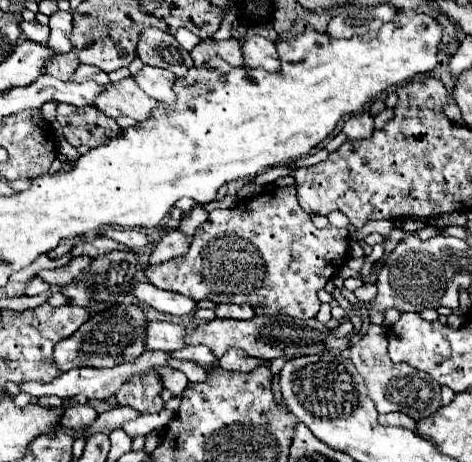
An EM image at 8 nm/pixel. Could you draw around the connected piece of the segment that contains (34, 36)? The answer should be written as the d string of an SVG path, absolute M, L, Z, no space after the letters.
M20 21L20 29L22 29L22 33L24 33L24 37L26 39L30 39L30 41L36 41L36 43L40 43L40 45L44 45L46 41L48 41L48 33L50 33L50 29L48 29L48 25L40 25L38 21Z

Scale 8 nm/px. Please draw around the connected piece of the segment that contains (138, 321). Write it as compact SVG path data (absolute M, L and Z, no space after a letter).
M114 305L94 317L90 317L72 337L58 341L52 351L52 359L60 371L70 371L74 367L116 367L120 363L132 361L144 353L144 325L146 317L136 305Z

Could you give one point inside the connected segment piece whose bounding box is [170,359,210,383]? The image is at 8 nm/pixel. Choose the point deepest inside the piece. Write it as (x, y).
(195, 373)

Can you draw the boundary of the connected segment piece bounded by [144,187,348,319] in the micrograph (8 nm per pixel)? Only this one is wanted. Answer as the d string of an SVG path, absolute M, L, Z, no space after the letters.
M282 187L278 191L268 191L268 193L262 193L262 195L254 197L254 199L248 199L248 201L240 203L234 209L216 209L216 211L212 211L208 215L208 221L202 225L202 229L196 229L194 241L192 241L192 245L190 245L186 255L176 257L172 261L164 261L160 265L146 265L144 267L144 275L154 287L192 297L194 301L210 299L214 303L248 303L248 305L252 305L256 315L288 315L288 317L294 317L294 319L312 319L318 313L318 309L320 309L320 301L318 301L316 293L322 287L326 287L326 283L342 269L342 265L346 263L346 257L348 257L348 229L346 227L332 227L332 225L328 225L324 229L314 227L312 221L310 221L310 215L298 205L296 189L294 187Z

